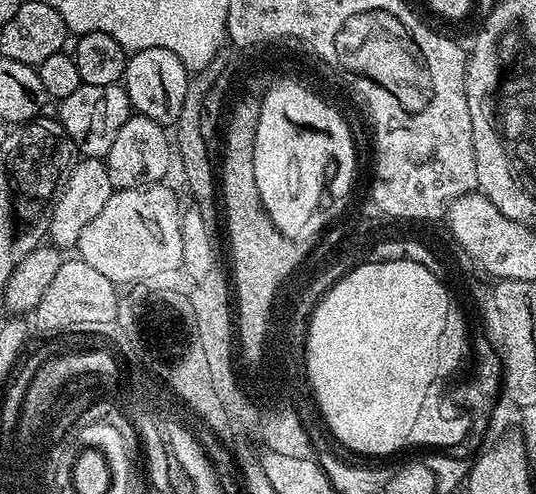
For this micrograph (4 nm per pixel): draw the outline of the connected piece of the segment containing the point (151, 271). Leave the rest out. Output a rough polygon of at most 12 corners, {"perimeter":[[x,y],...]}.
{"perimeter":[[166,185],[113,192],[79,258],[117,284],[171,270],[182,205]]}

